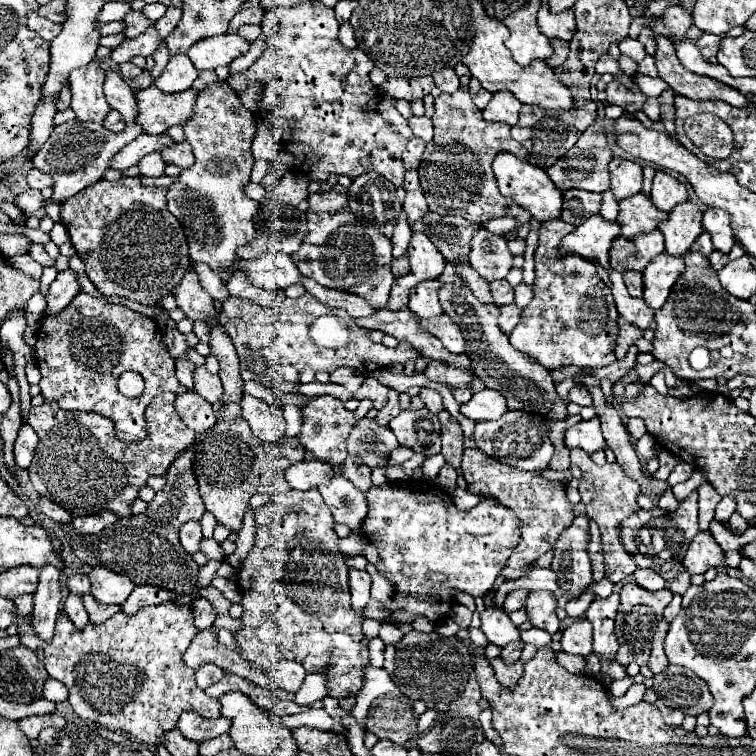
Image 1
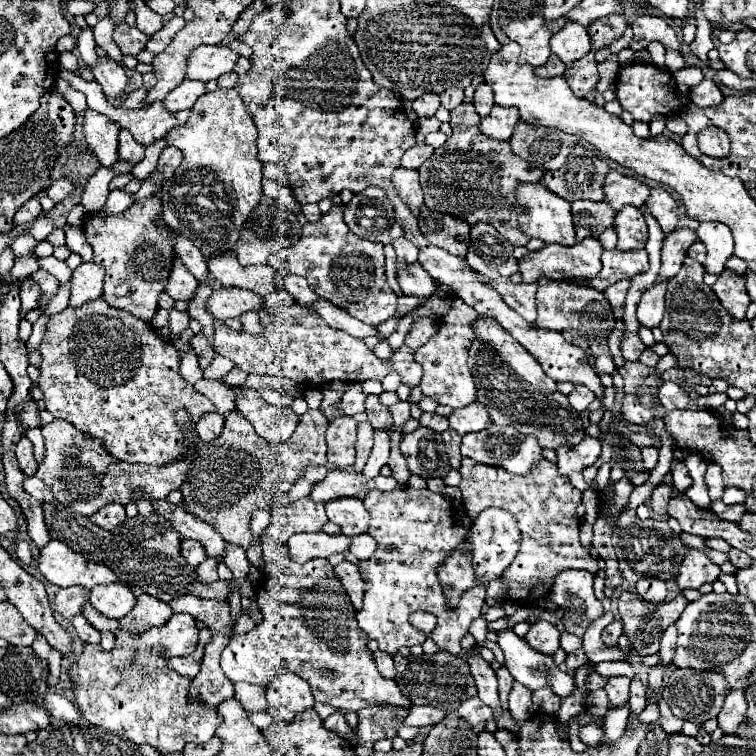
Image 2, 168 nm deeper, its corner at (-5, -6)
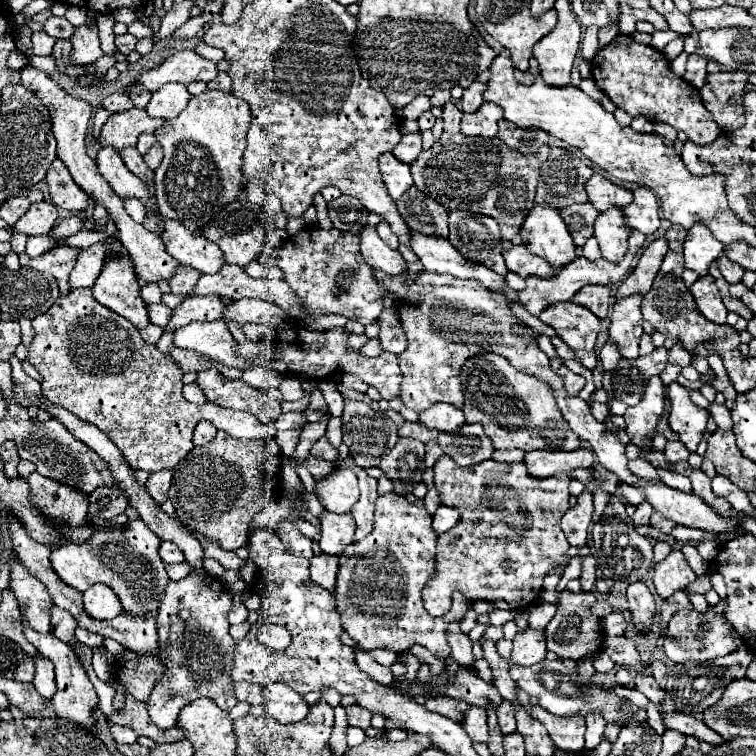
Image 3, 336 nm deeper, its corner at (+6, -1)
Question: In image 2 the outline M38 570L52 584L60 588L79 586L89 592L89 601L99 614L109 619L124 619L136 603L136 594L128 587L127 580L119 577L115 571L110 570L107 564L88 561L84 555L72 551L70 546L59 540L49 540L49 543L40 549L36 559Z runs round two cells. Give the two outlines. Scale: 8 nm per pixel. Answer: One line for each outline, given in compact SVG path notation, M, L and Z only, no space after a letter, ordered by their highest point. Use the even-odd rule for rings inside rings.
M49 540L40 549L36 559L38 570L52 584L60 588L79 586L90 591L93 587L108 583L128 585L127 580L110 570L107 564L88 561L84 555L72 551L59 540Z
M108 583L90 589L89 601L99 614L109 619L124 619L136 603L136 594L128 585Z

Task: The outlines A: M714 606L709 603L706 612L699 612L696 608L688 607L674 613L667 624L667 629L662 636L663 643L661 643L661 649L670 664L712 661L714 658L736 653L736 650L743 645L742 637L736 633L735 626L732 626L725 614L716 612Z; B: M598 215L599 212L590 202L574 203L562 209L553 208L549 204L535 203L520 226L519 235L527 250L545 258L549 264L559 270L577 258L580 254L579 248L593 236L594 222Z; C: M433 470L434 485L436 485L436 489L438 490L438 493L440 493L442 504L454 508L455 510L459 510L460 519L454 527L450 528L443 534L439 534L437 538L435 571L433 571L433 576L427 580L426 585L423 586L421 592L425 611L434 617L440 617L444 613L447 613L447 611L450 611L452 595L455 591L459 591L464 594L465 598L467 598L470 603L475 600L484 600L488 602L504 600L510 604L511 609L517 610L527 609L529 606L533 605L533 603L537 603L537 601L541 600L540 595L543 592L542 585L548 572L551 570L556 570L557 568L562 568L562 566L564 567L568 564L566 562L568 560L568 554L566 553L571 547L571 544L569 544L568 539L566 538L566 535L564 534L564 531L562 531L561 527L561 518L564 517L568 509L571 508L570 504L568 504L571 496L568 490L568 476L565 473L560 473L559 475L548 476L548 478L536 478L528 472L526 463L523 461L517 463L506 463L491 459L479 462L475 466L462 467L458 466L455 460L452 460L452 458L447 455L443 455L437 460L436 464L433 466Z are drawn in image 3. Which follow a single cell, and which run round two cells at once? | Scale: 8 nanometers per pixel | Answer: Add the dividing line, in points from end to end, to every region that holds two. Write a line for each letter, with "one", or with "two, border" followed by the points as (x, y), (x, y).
A: one
B: two, border (559, 209), (559, 214), (569, 231), (573, 243), (578, 249)
C: one

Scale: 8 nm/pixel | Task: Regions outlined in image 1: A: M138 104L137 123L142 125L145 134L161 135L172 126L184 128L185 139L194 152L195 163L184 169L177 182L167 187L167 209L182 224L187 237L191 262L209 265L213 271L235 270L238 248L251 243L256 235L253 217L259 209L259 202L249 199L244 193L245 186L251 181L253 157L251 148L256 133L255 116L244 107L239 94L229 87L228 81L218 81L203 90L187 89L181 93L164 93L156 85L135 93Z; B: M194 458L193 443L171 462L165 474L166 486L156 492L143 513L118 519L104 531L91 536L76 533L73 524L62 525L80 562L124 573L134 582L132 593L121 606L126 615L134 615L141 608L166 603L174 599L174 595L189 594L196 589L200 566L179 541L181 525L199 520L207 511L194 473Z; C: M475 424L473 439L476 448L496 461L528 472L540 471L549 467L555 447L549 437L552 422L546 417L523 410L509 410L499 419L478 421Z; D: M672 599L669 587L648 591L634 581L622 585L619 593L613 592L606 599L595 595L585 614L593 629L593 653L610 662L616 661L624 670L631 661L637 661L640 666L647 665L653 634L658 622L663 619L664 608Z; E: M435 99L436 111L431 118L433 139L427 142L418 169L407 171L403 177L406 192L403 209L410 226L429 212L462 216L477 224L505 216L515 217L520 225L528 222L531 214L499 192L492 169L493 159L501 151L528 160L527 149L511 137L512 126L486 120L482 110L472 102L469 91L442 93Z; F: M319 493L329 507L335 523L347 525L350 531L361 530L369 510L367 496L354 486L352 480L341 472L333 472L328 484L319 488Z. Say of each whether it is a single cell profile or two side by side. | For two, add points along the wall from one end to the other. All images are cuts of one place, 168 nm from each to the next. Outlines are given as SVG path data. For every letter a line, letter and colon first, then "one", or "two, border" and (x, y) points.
A: two, border (201, 90), (195, 98), (191, 115), (180, 125)
B: two, border (135, 585), (150, 583), (167, 588), (174, 594)
C: one
D: two, border (619, 593), (620, 602), (614, 618), (614, 635), (617, 640), (614, 660)
E: two, border (417, 170), (419, 184), (429, 211)
F: one

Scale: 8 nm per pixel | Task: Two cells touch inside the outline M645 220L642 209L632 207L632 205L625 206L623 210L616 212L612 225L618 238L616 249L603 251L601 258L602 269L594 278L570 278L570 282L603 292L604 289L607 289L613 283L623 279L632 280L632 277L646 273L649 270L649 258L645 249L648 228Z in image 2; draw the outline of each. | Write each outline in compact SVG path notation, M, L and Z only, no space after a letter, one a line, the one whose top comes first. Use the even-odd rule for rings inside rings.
M628 205L616 212L612 225L617 233L619 251L645 249L647 243L647 223L642 209Z
M617 248L604 250L601 261L602 269L594 278L570 278L570 282L603 292L613 283L623 279L632 280L632 277L649 270L649 258L646 249L634 251L619 251Z

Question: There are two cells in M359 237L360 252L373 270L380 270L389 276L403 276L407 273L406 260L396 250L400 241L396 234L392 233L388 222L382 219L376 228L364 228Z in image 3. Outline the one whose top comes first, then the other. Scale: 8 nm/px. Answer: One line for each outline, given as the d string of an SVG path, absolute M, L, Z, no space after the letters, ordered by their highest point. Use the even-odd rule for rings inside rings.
M382 219L382 222L376 226L375 230L378 231L380 238L382 238L390 248L397 249L398 246L400 246L400 241L396 234L392 233L388 222L385 222L384 219Z
M366 227L360 231L360 252L364 261L373 270L380 270L389 276L403 276L407 273L407 263L398 250L390 248L375 228Z

